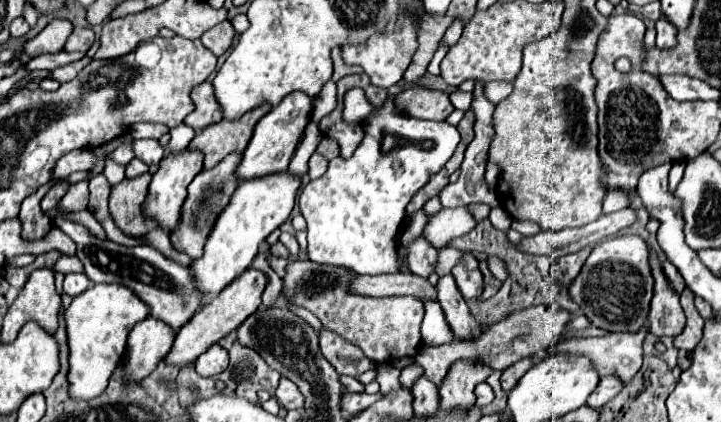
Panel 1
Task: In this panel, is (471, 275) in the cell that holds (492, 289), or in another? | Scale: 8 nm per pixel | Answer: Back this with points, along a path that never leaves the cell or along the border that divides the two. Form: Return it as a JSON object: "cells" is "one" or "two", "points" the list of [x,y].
{"cells":"two","points":[[479,262],[479,269],[482,270],[484,280],[482,296],[479,299]]}

